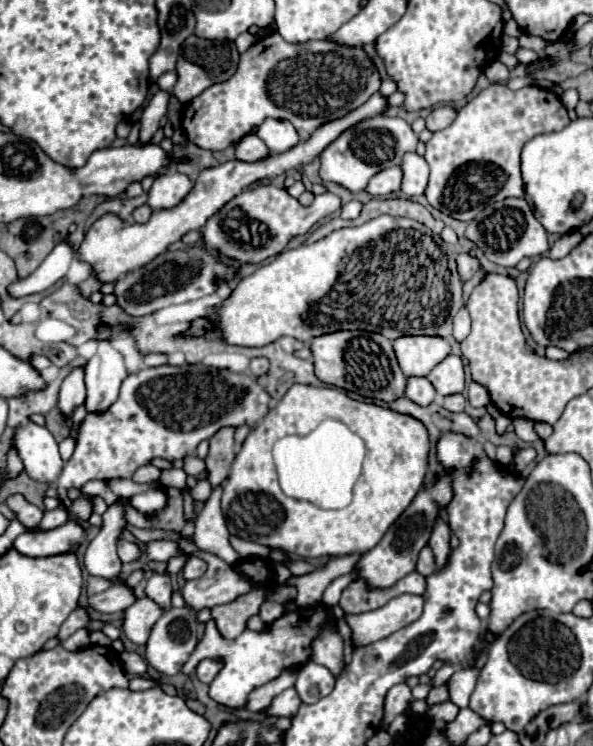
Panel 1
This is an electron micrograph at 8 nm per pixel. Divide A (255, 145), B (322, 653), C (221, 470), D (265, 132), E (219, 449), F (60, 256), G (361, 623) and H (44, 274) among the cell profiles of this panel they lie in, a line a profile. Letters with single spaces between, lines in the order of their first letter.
A
B
C E
D
F H
G

